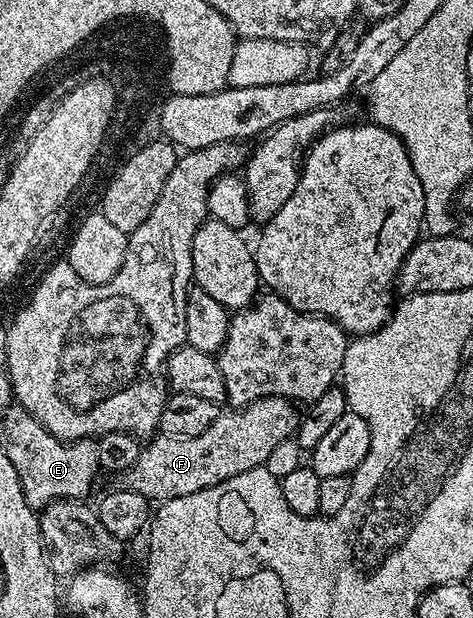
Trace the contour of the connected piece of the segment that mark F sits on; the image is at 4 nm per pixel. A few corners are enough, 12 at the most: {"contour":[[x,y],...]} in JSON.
{"contour":[[286,398],[160,433],[121,476],[162,504],[270,463],[298,431]]}

